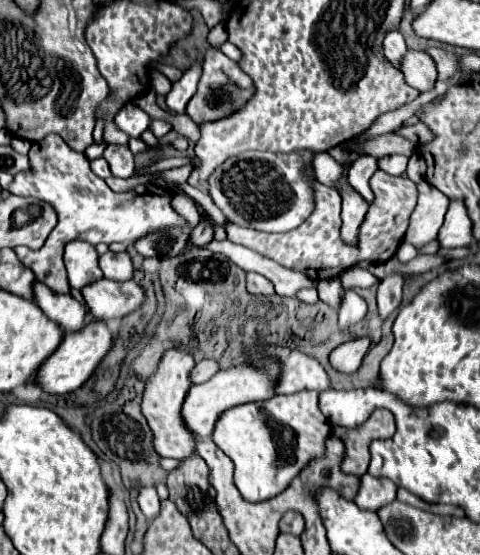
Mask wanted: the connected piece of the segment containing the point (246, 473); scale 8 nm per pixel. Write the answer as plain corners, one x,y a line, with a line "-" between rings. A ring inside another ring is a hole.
298,391
224,411
212,439
234,461
234,483
242,497
250,503
260,503
280,495
310,459
322,455
326,435
332,435
332,427
318,409
318,391

